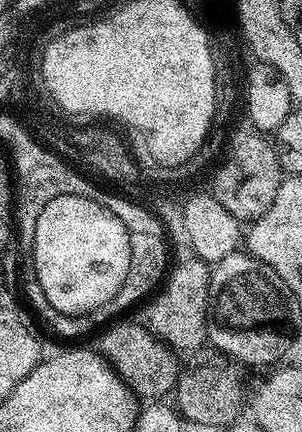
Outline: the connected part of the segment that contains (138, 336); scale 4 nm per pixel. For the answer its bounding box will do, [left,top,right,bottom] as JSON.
[100,322,180,401]

